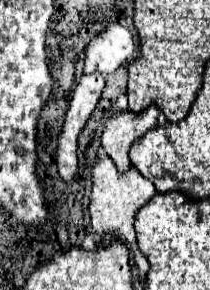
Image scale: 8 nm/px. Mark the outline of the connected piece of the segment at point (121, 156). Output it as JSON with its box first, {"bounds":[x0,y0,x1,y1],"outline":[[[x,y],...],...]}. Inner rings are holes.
{"bounds":[101,105,159,173],"outline":[[[153,105],[139,115],[127,111],[107,121],[105,131],[101,135],[101,145],[121,173],[131,169],[131,159],[129,159],[131,145],[137,139],[141,139],[147,131],[157,129],[159,127],[157,119],[159,119],[159,109]]]}

